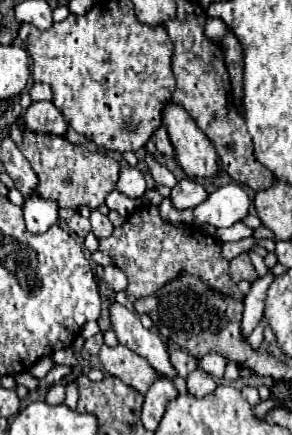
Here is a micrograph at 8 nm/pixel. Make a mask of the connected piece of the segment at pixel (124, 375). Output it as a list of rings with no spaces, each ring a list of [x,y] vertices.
[[[104,344],[98,352],[98,358],[108,374],[120,378],[124,384],[132,386],[140,394],[146,394],[148,386],[158,378],[154,368],[128,346],[118,344],[110,348]]]

